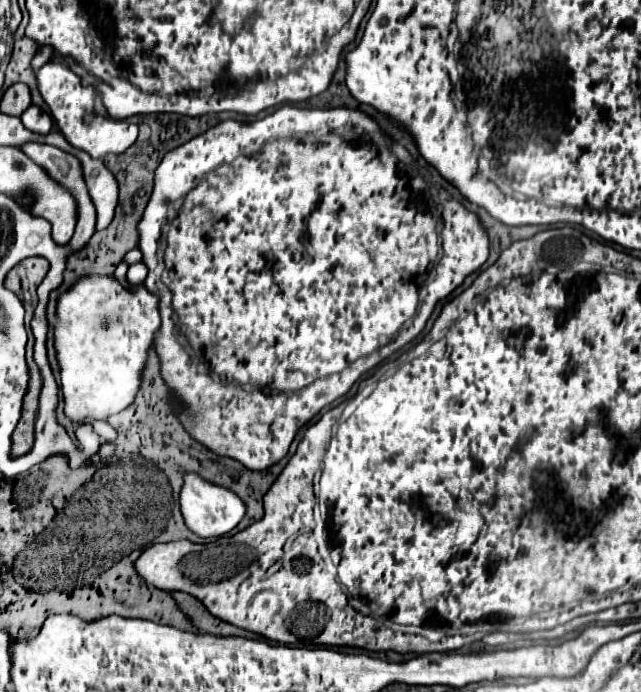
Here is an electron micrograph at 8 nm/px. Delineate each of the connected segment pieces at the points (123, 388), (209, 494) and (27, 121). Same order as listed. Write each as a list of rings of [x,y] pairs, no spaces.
[[[113,276],[81,278],[75,288],[61,294],[57,304],[55,348],[61,366],[65,414],[75,424],[81,424],[81,418],[85,416],[103,420],[105,416],[117,414],[133,402],[141,384],[141,370],[147,360],[147,350],[153,346],[153,334],[159,328],[157,302],[159,298],[151,294],[143,284],[125,290]]]
[[[185,474],[185,484],[181,488],[181,512],[189,530],[201,538],[219,538],[231,532],[245,516],[245,504],[239,496],[223,486],[213,486],[197,474]]]
[[[31,104],[23,114],[21,114],[21,122],[25,124],[27,130],[37,132],[37,134],[47,134],[53,126],[53,120],[47,112],[43,112],[39,106]]]

